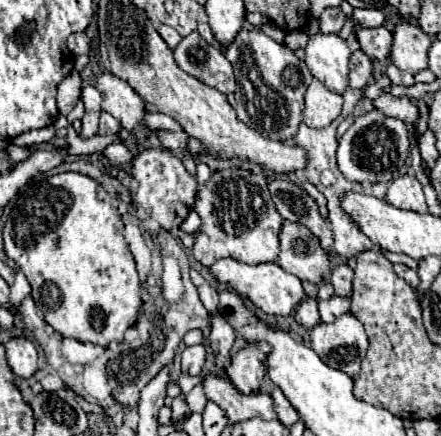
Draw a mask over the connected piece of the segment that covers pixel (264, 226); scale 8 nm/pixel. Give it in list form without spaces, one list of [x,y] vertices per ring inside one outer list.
[[[241,168],[213,172],[195,202],[195,212],[201,216],[203,236],[197,236],[193,256],[203,266],[211,266],[221,258],[235,258],[245,264],[277,260],[283,218],[273,210],[265,176],[257,176]]]

